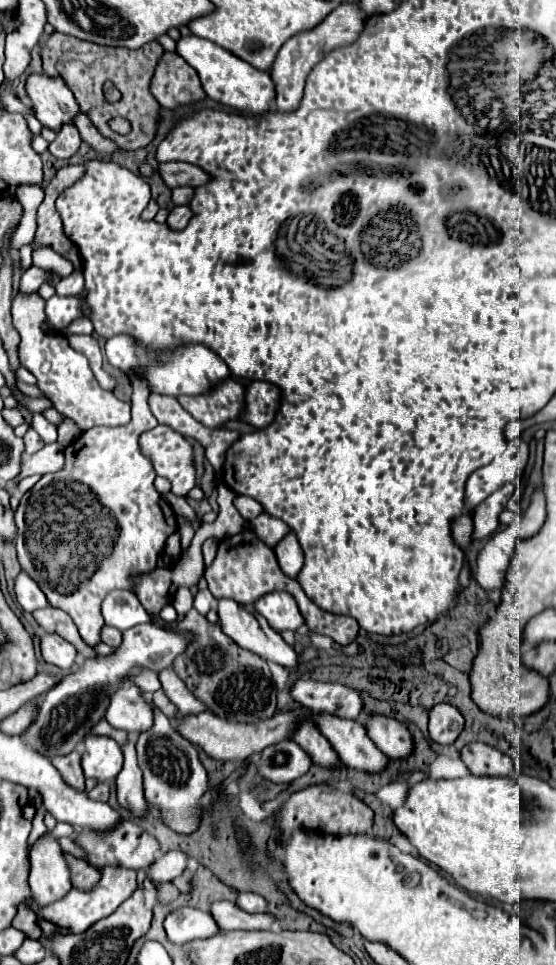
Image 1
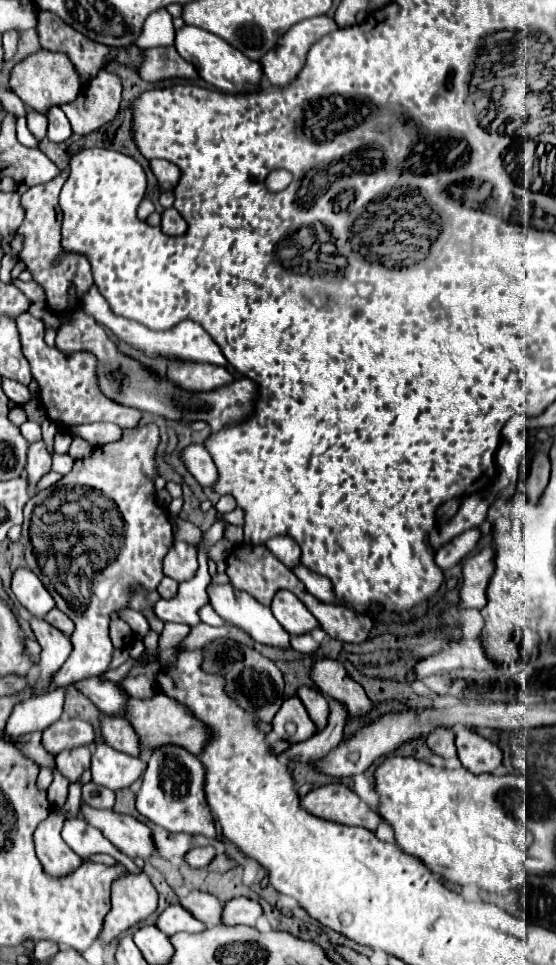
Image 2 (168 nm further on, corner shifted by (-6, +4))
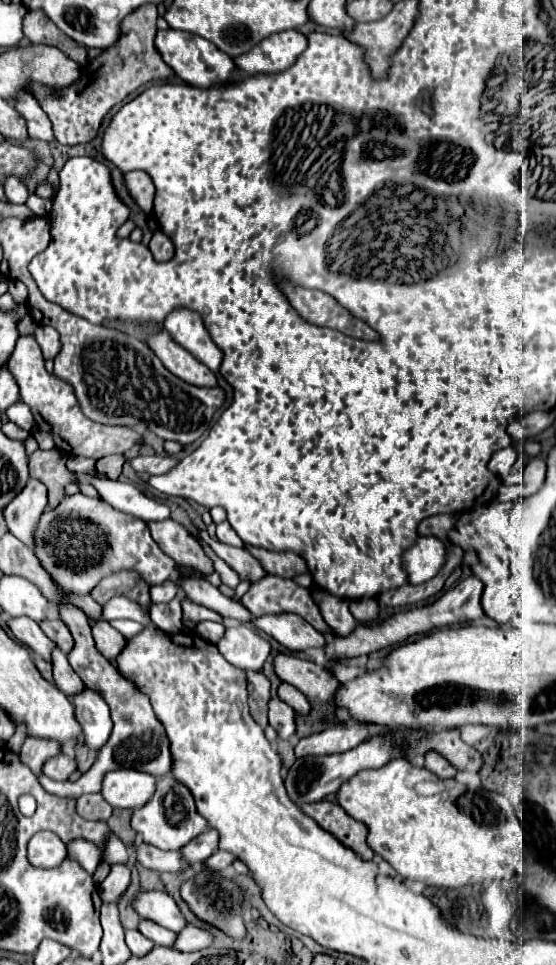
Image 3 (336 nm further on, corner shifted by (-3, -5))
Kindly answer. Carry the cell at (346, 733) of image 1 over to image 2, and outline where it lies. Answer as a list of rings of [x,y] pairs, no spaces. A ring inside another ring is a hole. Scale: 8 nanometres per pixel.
[[[300,686],[296,690],[296,696],[306,706],[306,712],[312,718],[312,722],[316,724],[316,728],[324,730],[326,724],[328,724],[328,708],[326,708],[324,694],[318,692],[318,690],[314,690],[314,688],[310,688],[310,686]]]

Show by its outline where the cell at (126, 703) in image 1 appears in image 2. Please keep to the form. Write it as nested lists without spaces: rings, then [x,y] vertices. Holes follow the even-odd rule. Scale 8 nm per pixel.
[[[84,678],[80,682],[74,682],[74,688],[88,696],[96,708],[108,716],[112,714],[124,714],[124,702],[126,694],[122,684],[110,682],[106,678]]]

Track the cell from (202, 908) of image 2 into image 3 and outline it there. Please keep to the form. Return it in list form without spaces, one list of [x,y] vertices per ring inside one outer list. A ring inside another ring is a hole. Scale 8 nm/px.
[[[143,891],[135,899],[133,907],[143,919],[151,919],[151,921],[155,921],[167,929],[181,931],[187,927],[187,919],[179,911],[179,905],[165,891]]]

